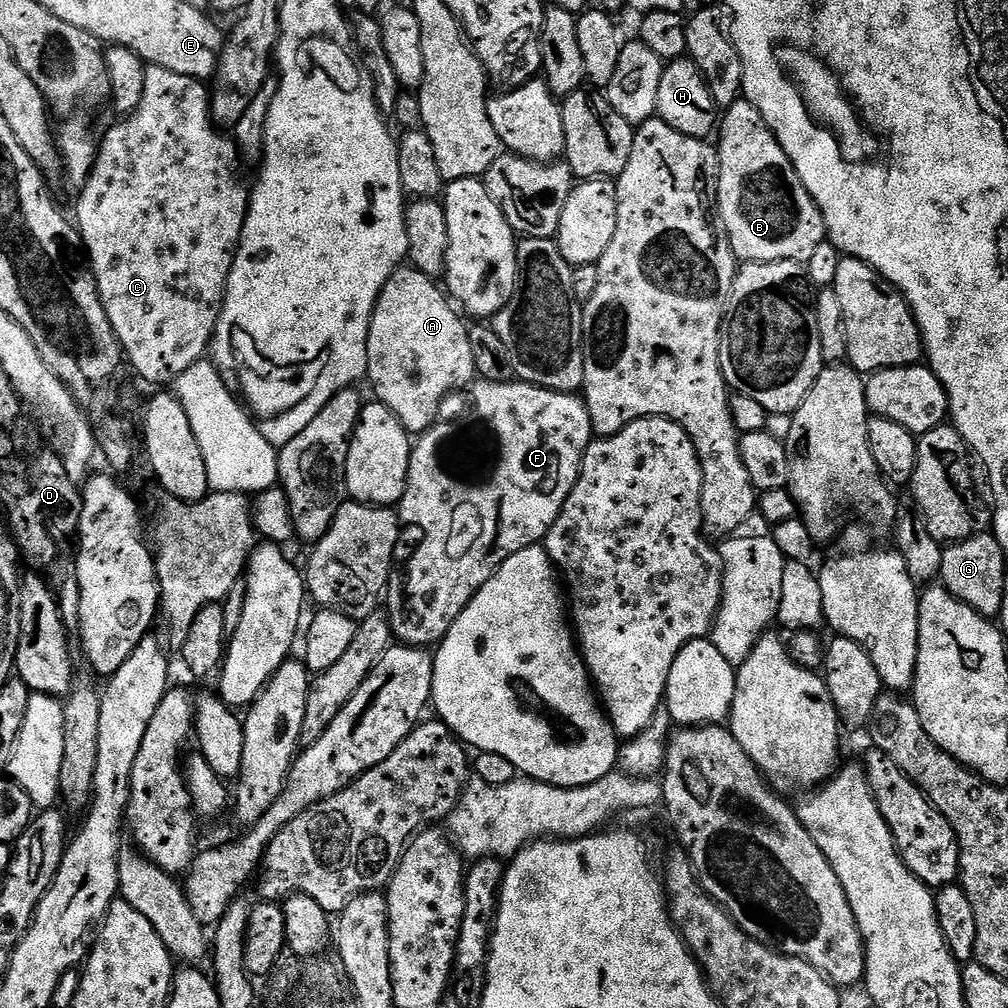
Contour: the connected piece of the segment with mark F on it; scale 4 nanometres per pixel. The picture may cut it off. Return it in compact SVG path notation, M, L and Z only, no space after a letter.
M477 379L471 385L471 392L472 405L469 406L468 413L457 424L437 422L427 432L419 433L418 439L412 445L408 481L404 483L404 497L399 502L398 515L407 527L409 524L410 527L417 528L424 537L421 538L416 553L408 560L408 577L404 580L404 597L401 598L400 605L393 612L390 612L393 637L401 645L410 648L427 649L429 646L439 645L445 634L450 630L450 626L454 626L458 614L462 614L464 607L471 602L474 594L478 594L480 587L498 571L502 562L506 562L506 558L510 558L510 554L518 554L518 550L543 541L554 526L554 522L559 518L570 490L574 490L574 486L580 477L580 467L584 461L584 455L594 439L588 405L584 403L579 395L570 392L551 392L538 387L536 384L523 382L499 384L498 382L481 379Z

